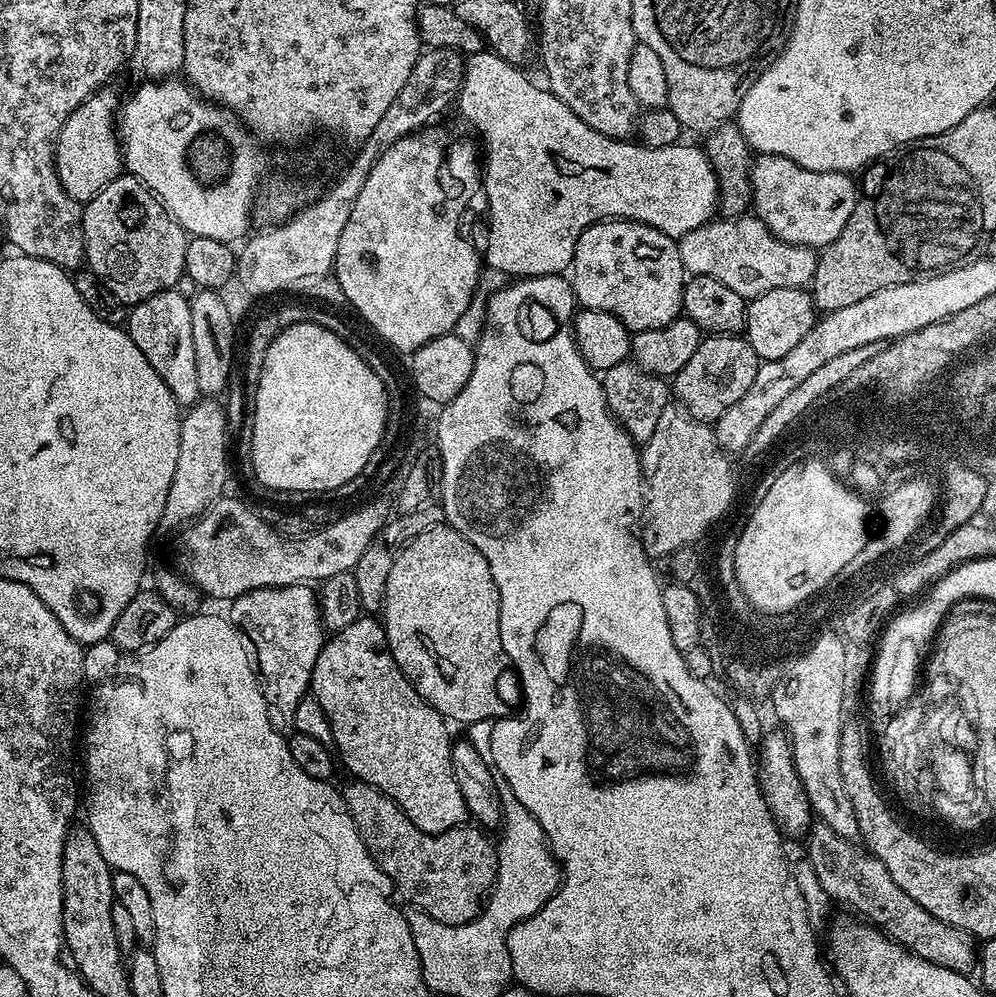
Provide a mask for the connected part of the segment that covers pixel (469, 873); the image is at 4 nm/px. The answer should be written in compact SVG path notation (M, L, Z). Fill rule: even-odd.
M352 778L349 781L342 788L344 805L391 891L401 901L404 899L408 908L425 912L443 924L466 924L479 916L495 886L497 849L493 841L488 841L484 837L487 835L476 826L437 833L418 830L404 811L389 796L382 794L382 790L365 780Z

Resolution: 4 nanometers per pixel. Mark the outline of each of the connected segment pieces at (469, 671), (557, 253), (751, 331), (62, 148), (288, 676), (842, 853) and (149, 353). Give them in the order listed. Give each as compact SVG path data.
M447 523L418 534L394 558L390 578L386 578L382 623L394 662L398 662L402 674L421 698L434 706L445 720L457 720L461 726L483 720L495 722L513 715L512 707L521 703L520 677L502 646L500 595L498 586L494 586L494 574L490 574L486 558L478 554L478 546L466 542Z
M491 50L471 53L464 65L464 81L458 93L460 112L468 119L469 126L476 128L477 134L480 135L479 143L482 145L482 196L484 192L485 198L488 199L488 245L482 248L482 256L488 266L504 271L508 278L559 276L571 269L574 246L578 246L580 235L590 226L600 224L604 220L633 220L666 234L672 240L679 241L681 236L690 234L692 230L698 230L717 215L720 184L703 147L696 145L695 148L692 144L677 142L670 146L651 148L643 142L631 144L633 142L631 139L602 134L586 126L586 122L582 122L582 118L578 118L578 114L574 114L574 110L570 110L570 106L566 106L566 102L562 102L553 92L549 92L547 87L540 85L539 88L534 81L528 80L524 70L523 67L502 59Z
M804 288L766 290L766 294L753 296L747 301L743 331L750 346L754 346L754 354L758 354L761 361L777 360L790 354L790 350L794 350L794 346L798 346L798 342L810 334L817 319L818 309L812 301L811 291Z
M109 90L95 92L66 118L56 142L56 173L70 198L92 200L122 174L122 149L114 129L118 124L118 100Z
M307 584L259 588L237 596L231 601L229 608L232 609L226 612L227 619L231 620L235 628L240 629L241 636L254 649L254 667L273 713L290 714L298 702L309 695L312 687L314 662L324 648L326 639L318 596L312 590Z
M819 822L813 823L807 840L806 858L810 866L814 866L814 874L818 874L818 882L822 882L822 890L826 890L829 901L841 900L846 907L856 911L853 913L859 919L870 922L873 928L880 929L896 944L903 944L915 956L926 958L926 962L934 962L952 972L972 974L977 971L978 944L974 937L958 926L934 918L930 910L922 910L922 906L918 906L914 898L890 878L890 870L882 866L878 857L853 841L834 834L830 826Z
M175 290L159 292L146 298L141 304L131 305L126 323L126 331L146 354L146 362L158 370L158 378L170 386L170 394L174 394L176 403L181 406L191 406L201 399L198 388L197 363L194 360L193 327L191 325L191 310L189 297L178 294Z

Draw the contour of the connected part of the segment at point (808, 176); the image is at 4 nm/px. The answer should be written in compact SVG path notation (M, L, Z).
M760 154L752 165L754 215L778 240L799 248L823 250L850 222L858 199L858 184L847 172L815 172L785 156Z

